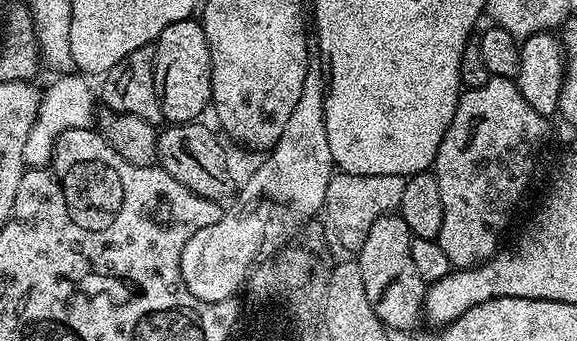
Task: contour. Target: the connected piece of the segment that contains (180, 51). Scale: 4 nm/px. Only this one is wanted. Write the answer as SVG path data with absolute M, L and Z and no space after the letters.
M192 17L173 21L153 43L155 52L155 93L168 124L193 123L211 103L211 50L202 22Z

